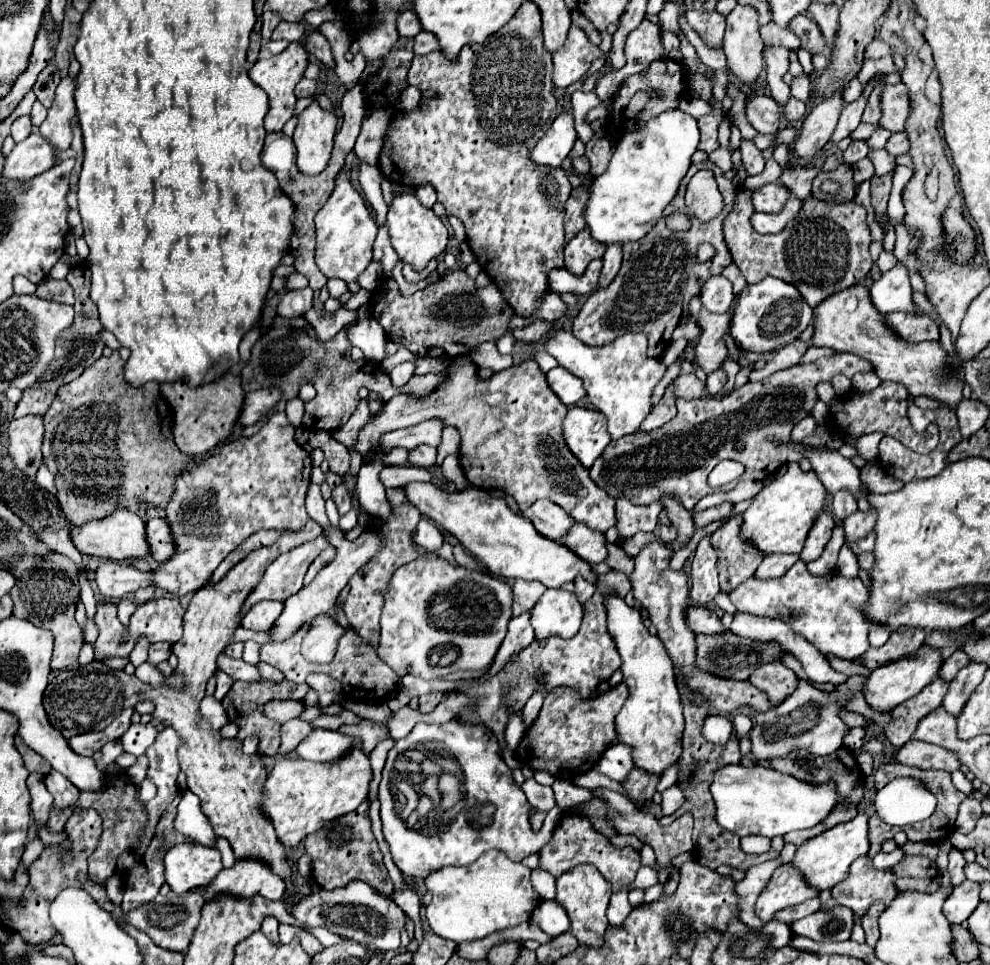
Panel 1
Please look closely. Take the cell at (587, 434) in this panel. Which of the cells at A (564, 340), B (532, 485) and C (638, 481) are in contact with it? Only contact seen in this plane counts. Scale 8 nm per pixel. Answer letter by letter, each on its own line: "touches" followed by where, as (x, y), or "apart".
A: touches (606, 419)
B: touches (568, 446)
C: touches (601, 454)

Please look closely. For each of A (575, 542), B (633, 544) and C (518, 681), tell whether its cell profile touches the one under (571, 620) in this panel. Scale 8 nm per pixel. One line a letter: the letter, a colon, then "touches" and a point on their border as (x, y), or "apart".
A: apart
B: apart
C: touches (561, 636)

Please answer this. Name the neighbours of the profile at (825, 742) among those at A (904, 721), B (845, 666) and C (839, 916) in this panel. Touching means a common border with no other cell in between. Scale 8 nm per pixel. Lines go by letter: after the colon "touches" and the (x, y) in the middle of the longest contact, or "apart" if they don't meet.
A: touches (852, 698)
B: touches (859, 673)
C: apart

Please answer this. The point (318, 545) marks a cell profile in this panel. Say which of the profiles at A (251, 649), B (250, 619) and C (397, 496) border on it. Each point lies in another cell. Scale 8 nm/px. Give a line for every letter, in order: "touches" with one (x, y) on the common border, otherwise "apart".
A: apart
B: touches (261, 600)
C: apart

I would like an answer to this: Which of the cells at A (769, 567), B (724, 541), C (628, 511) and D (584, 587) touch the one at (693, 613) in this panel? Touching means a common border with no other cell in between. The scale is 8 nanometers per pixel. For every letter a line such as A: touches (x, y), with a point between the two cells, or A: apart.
A: apart
B: apart
C: apart
D: apart

